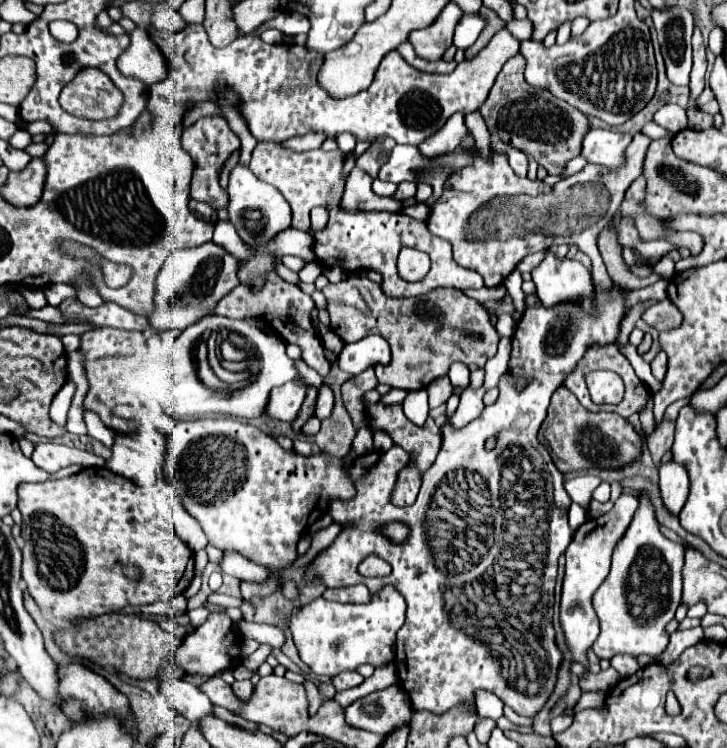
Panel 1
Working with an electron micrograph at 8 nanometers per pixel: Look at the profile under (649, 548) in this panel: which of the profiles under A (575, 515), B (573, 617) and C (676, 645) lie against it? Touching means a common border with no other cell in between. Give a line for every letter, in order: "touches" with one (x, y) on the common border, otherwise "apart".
A: apart
B: touches (609, 571)
C: touches (665, 649)

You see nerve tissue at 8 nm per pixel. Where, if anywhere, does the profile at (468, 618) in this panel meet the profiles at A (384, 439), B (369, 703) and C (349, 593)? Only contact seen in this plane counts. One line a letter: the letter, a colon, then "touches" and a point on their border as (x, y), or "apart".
A: touches (384, 451)
B: touches (408, 696)
C: touches (351, 585)

